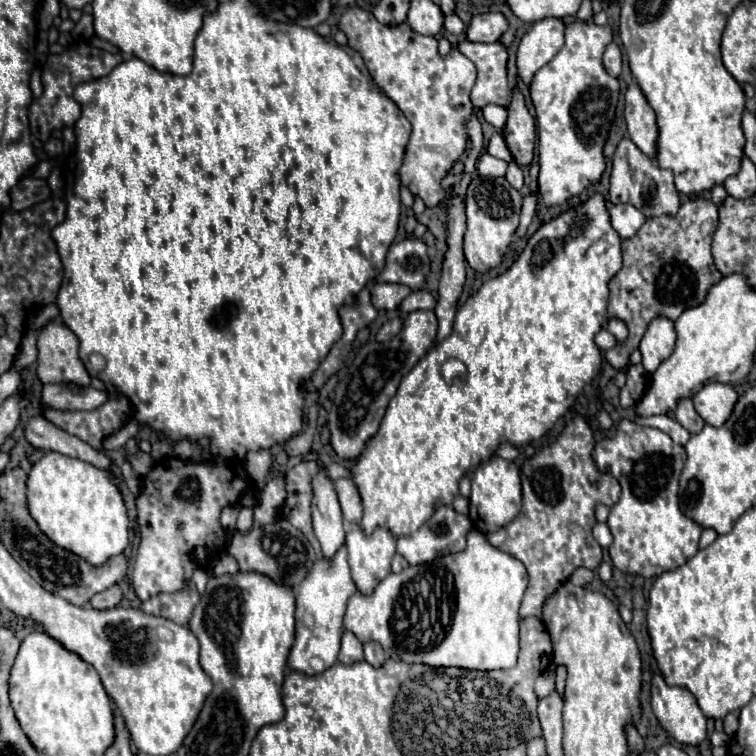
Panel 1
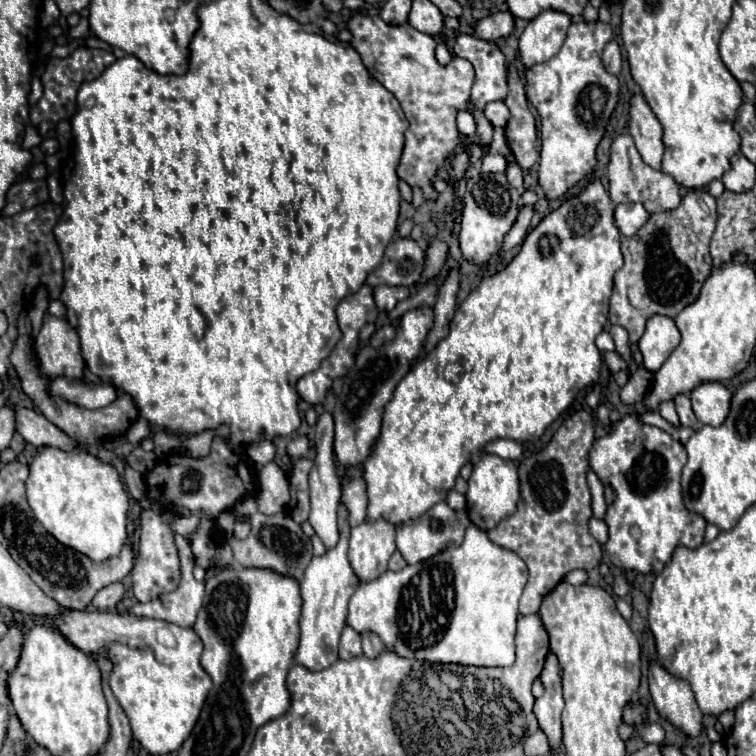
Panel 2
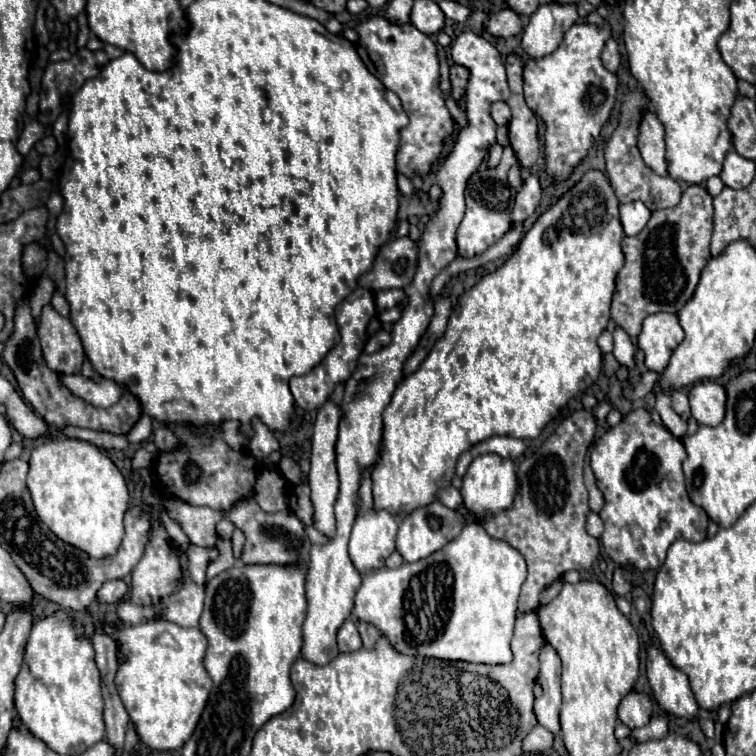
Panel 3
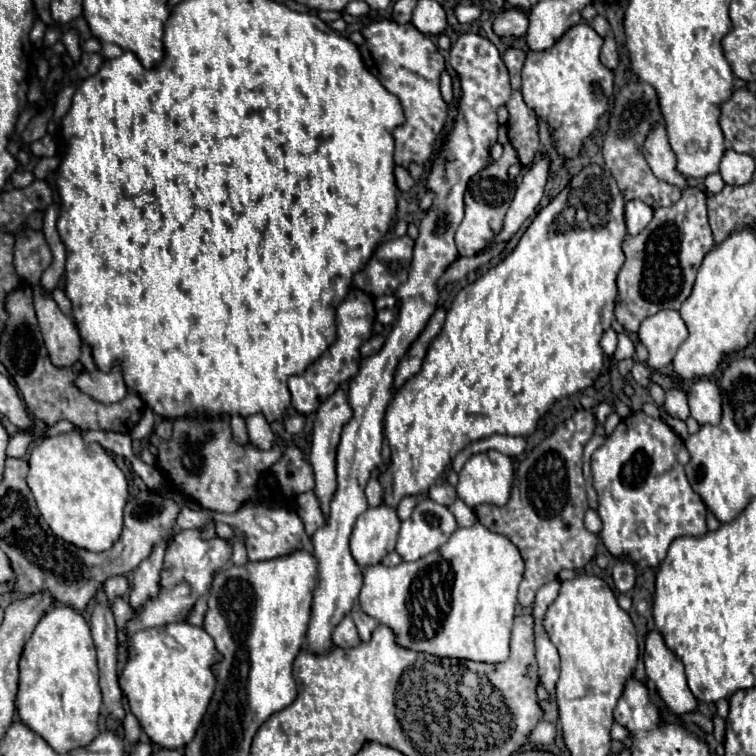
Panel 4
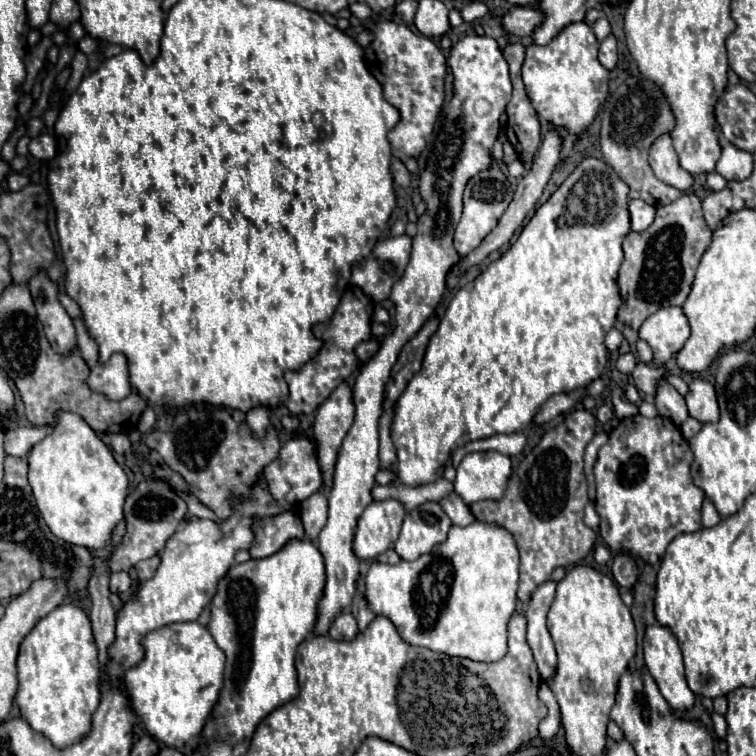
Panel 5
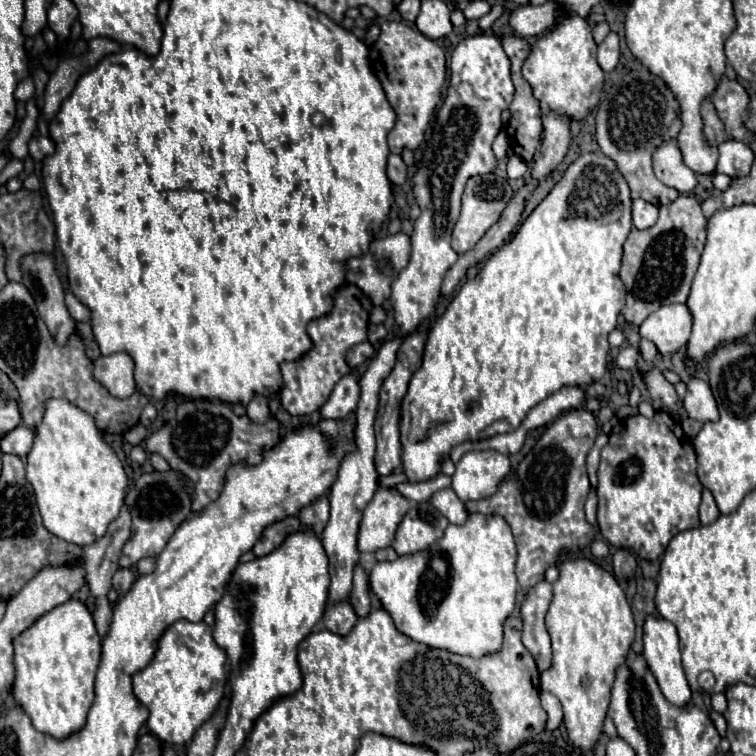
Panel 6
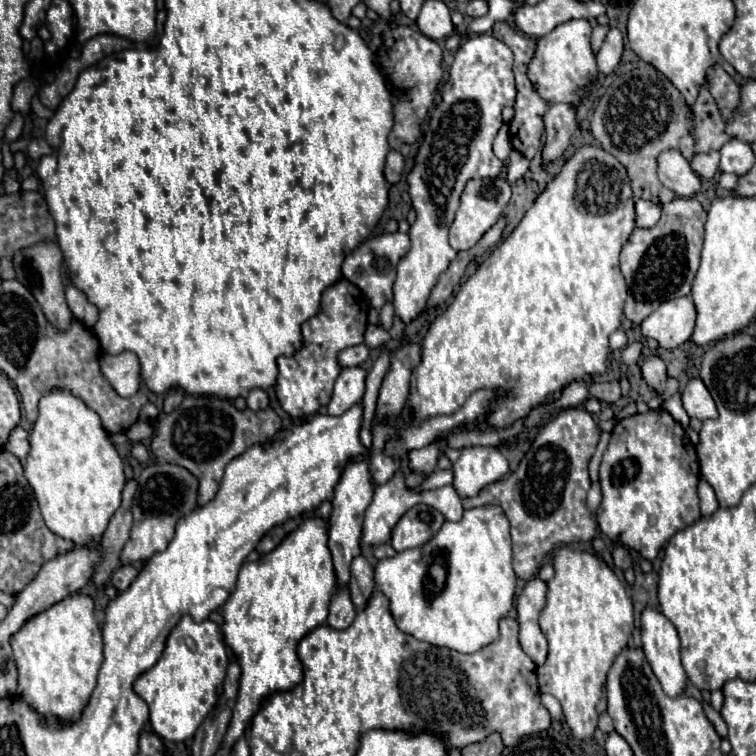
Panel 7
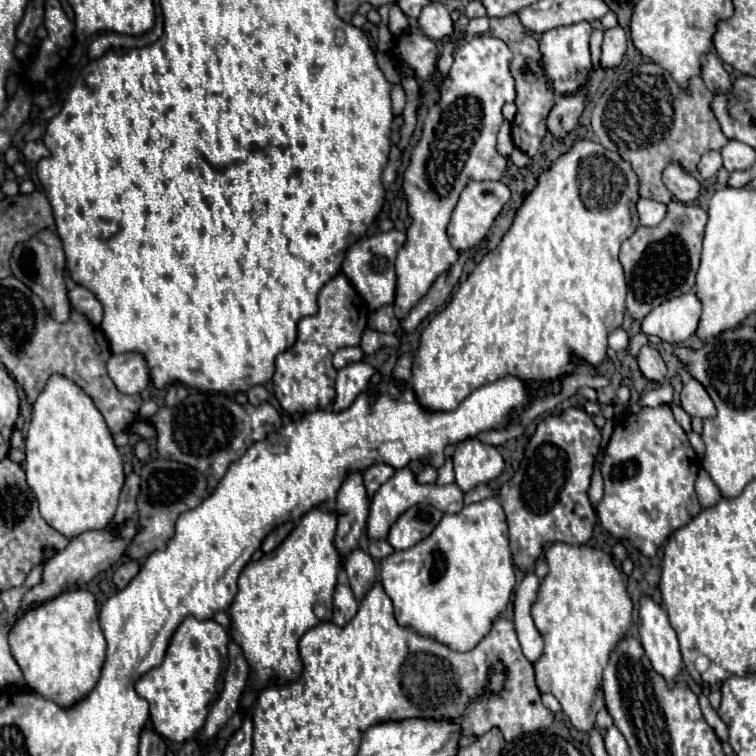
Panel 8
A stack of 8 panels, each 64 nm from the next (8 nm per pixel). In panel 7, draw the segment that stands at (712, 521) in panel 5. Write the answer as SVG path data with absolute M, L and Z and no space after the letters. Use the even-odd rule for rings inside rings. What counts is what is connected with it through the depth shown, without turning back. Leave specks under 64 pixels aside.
M708 482L698 484L698 496L700 496L700 512L702 516L712 516L718 510L718 500L714 496L714 490Z

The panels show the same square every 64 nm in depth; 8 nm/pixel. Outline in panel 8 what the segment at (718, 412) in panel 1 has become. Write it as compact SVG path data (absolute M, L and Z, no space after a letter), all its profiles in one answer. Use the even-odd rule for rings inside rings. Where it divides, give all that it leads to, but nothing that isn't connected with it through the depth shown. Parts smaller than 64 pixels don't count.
M694 378L684 384L682 394L680 394L680 404L690 416L698 416L698 418L714 418L716 416L714 402L710 400L704 386Z

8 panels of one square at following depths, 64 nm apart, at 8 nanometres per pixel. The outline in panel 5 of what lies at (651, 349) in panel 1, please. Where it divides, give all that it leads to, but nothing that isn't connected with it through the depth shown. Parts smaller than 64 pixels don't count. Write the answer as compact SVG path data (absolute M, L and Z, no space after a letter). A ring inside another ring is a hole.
M660 308L640 328L640 338L650 344L656 366L668 362L684 346L688 336L690 326L682 308Z

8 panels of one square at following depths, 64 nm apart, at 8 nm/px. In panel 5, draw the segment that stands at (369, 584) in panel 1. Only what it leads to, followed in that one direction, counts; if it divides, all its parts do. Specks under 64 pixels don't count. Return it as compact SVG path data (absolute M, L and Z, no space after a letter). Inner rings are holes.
M398 500L368 504L354 534L354 554L360 560L376 560L388 548L394 548L402 520L404 506Z

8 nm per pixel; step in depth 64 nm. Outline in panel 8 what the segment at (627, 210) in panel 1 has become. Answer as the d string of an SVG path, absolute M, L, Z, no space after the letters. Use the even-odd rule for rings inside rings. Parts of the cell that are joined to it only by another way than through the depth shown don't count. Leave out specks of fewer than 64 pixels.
M646 198L638 200L638 216L640 216L640 224L642 226L660 224L664 214L666 214L666 204L660 204L660 202L654 202L654 200L646 200Z

